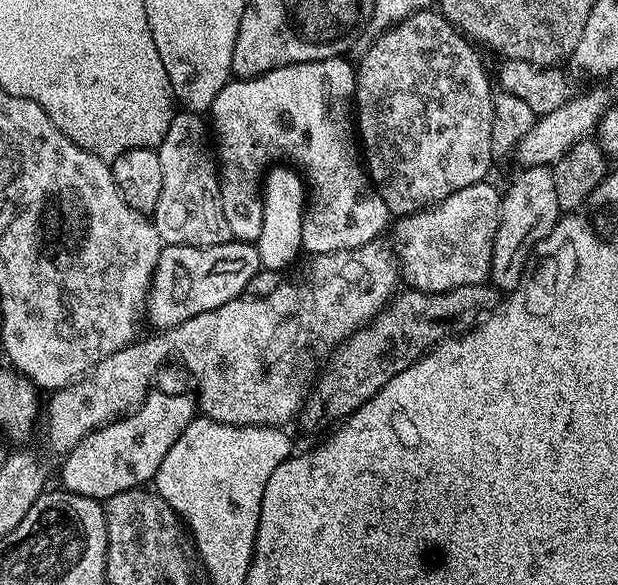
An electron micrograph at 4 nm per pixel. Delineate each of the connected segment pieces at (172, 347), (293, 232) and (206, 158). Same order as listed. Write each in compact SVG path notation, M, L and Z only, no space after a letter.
M377 238L369 244L350 250L309 255L304 258L308 260L299 261L298 267L291 273L292 280L285 279L278 290L270 294L239 296L236 300L226 302L226 306L218 306L218 310L198 314L178 326L152 334L156 336L145 335L137 339L136 343L110 354L110 358L102 358L91 372L67 384L65 388L55 389L49 395L52 397L46 400L42 428L44 424L44 436L48 439L49 448L60 452L59 454L67 454L95 428L127 416L143 402L153 387L152 379L155 378L156 371L171 356L177 356L184 363L185 370L192 375L192 380L196 383L194 399L199 411L212 420L223 424L237 424L239 428L247 424L265 424L271 428L279 428L288 426L291 420L293 423L299 417L304 400L318 375L318 365L327 361L333 351L359 328L366 327L388 305L388 301L397 295L396 283L399 285L402 280L400 262L395 247L391 243L383 244L382 241L383 239Z
M284 166L277 167L267 173L263 194L262 230L254 243L258 250L261 269L283 273L284 268L291 269L297 263L304 247L302 222L306 207L306 192L302 187L302 177L295 170L289 170Z
M177 111L170 122L170 130L166 130L166 138L162 138L158 151L162 162L162 195L158 198L154 223L161 241L174 246L198 246L199 248L227 244L232 239L230 222L226 222L226 214L222 214L218 164L214 159L214 148L210 143L210 128L205 117L194 112Z

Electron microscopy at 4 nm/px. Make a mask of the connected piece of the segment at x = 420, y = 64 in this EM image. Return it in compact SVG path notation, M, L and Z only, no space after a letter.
M439 10L416 12L410 18L398 22L381 36L375 37L372 44L364 52L360 64L356 68L356 98L354 101L354 124L358 129L358 144L362 149L362 160L366 165L369 180L376 188L376 193L386 202L389 213L393 217L408 216L412 212L421 212L423 208L431 208L440 204L450 194L463 190L466 186L474 186L485 179L484 176L492 168L494 157L490 146L490 129L494 127L494 84L488 81L488 72L480 61L477 45L453 26Z

